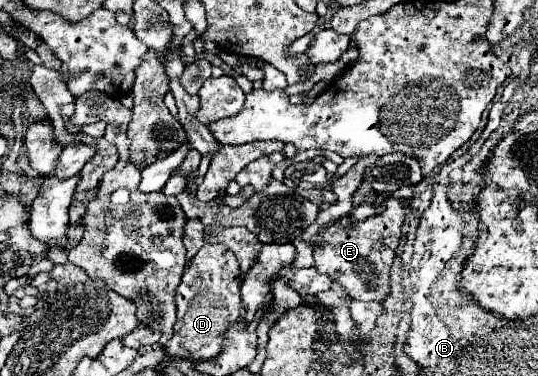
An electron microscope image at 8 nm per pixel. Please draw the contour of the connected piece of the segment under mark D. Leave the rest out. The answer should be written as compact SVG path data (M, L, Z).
M204 244L202 250L192 258L186 268L180 286L176 288L176 306L178 306L178 322L176 334L164 346L164 354L170 360L210 360L222 350L224 332L234 322L238 322L242 314L240 302L240 286L242 274L238 268L238 260L234 254L220 244Z

